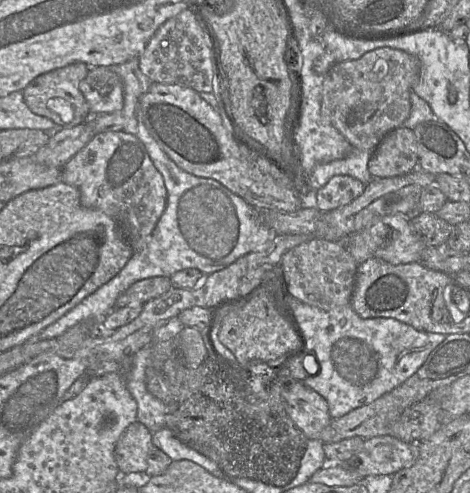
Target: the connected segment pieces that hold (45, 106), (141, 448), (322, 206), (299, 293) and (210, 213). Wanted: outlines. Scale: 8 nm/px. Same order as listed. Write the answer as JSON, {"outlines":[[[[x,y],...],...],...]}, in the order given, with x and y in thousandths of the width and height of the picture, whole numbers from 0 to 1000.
{"outlines":[[[[155,128],[94,148],[47,183],[51,205],[68,227],[104,239],[134,262],[183,247],[198,237],[198,229],[170,183],[170,168],[185,154],[187,144],[189,134],[183,130]]],[[[291,852],[257,882],[245,907],[245,933],[257,966],[287,966],[311,955],[315,925],[328,907],[326,878]]],[[[711,357],[696,373],[670,387],[670,420],[685,430],[700,430],[736,418],[768,398],[777,379],[774,371],[751,359]]],[[[664,483],[611,509],[583,548],[600,550],[617,598],[700,631],[747,617],[762,540],[730,493]]],[[[296,116],[230,136],[262,166],[262,264],[287,274],[309,294],[321,325],[347,357],[355,414],[313,499],[285,513],[234,570],[96,665],[85,675],[85,686],[94,688],[119,686],[177,651],[223,643],[243,629],[251,600],[296,568],[334,560],[362,562],[398,544],[417,544],[436,556],[451,556],[528,513],[568,499],[568,491],[583,479],[579,465],[557,450],[557,426],[566,424],[530,414],[457,363],[423,359],[387,345],[321,276],[302,241],[298,197],[326,164],[300,144]]]]}

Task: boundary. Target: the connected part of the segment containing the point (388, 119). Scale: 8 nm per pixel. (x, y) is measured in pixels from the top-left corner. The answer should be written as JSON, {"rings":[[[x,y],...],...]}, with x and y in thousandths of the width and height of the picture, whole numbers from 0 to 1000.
{"rings":[[[821,95],[781,105],[760,122],[715,128],[685,170],[687,231],[751,302],[794,308],[823,270],[857,256],[870,237],[872,191],[894,138],[887,114]]]}

